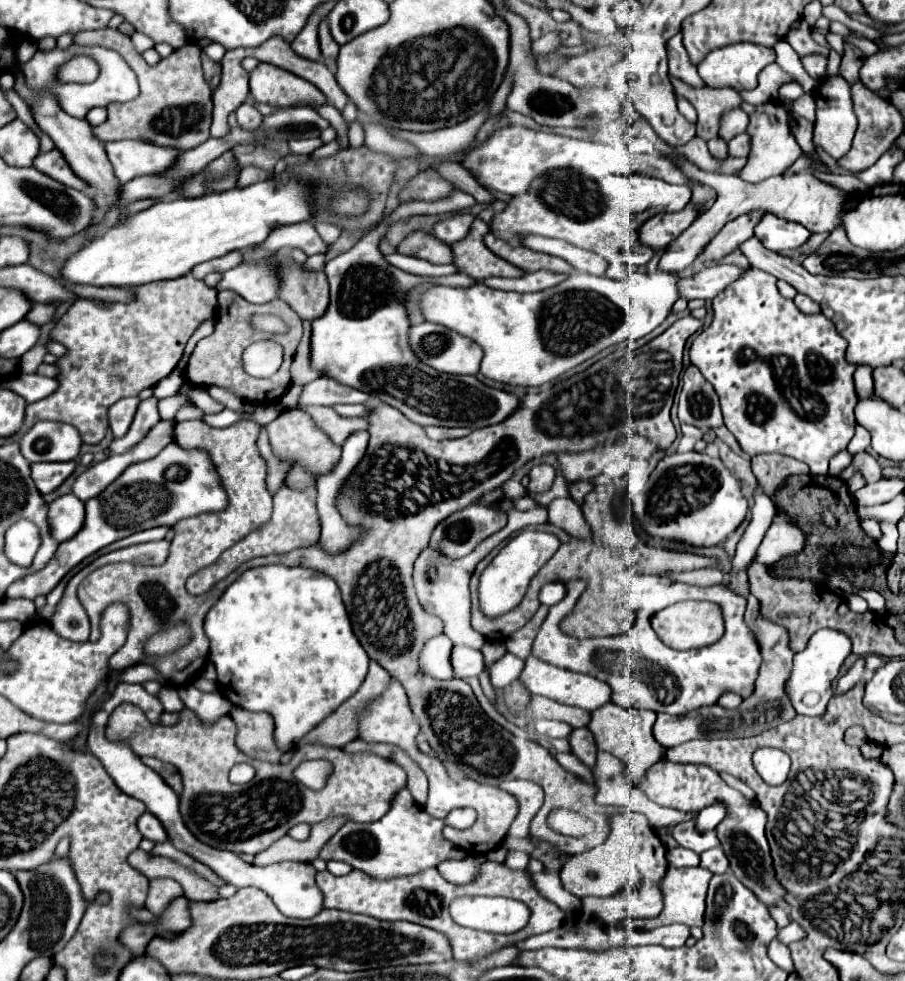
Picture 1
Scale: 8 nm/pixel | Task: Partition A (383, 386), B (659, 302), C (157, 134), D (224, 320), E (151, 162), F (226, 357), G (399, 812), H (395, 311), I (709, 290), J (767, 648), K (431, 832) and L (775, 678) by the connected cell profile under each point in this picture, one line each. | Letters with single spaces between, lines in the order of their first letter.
A H
B
C
D F
E
G K
I
J L

